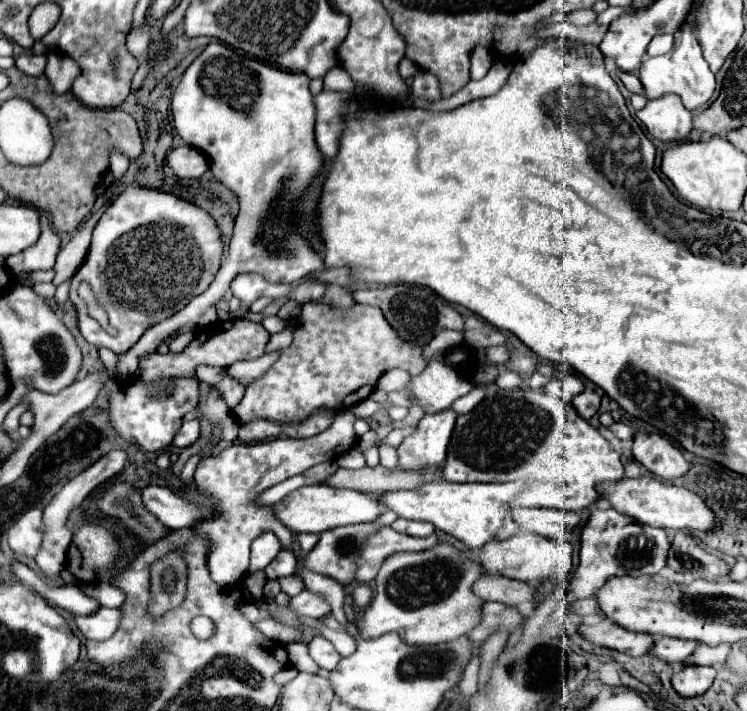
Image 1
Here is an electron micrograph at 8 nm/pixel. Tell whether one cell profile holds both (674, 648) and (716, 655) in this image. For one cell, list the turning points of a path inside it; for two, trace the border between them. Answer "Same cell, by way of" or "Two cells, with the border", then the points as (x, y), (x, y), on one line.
Two cells, with the border (685, 663), (686, 660), (689, 660), (689, 657), (692, 657), (696, 653), (698, 644)

